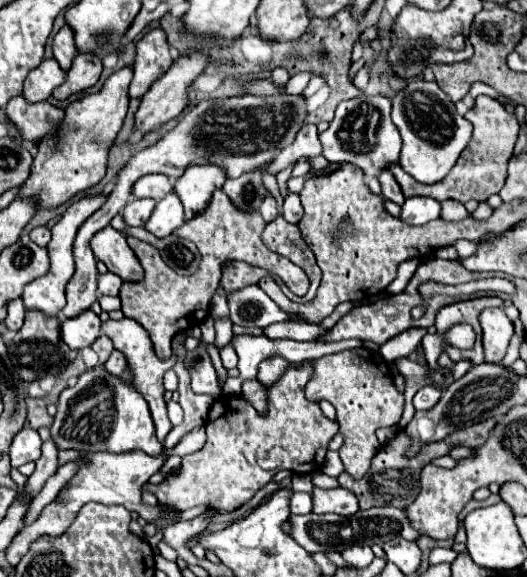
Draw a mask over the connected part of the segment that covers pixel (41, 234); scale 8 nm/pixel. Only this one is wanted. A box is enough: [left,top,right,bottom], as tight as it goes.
[29,228,51,246]

